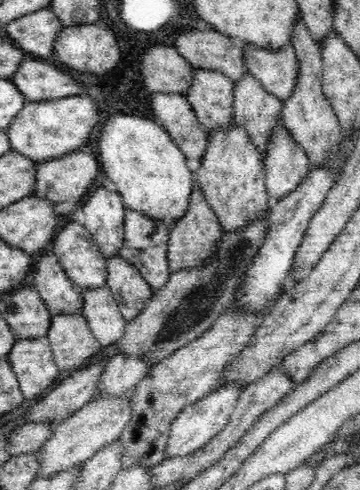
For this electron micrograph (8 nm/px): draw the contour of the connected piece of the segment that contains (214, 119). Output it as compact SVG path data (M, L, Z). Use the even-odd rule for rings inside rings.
M194 69L193 84L185 97L207 132L235 124L235 82L219 70Z

